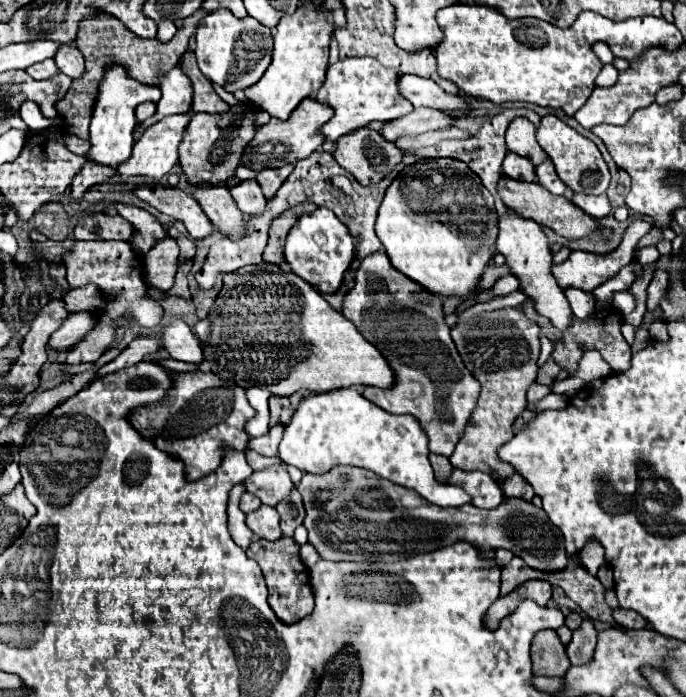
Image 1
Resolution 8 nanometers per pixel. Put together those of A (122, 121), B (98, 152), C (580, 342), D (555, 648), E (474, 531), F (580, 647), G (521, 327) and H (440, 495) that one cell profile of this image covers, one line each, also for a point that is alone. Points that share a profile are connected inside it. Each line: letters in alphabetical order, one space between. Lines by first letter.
A B
C
D
E
F
G
H

